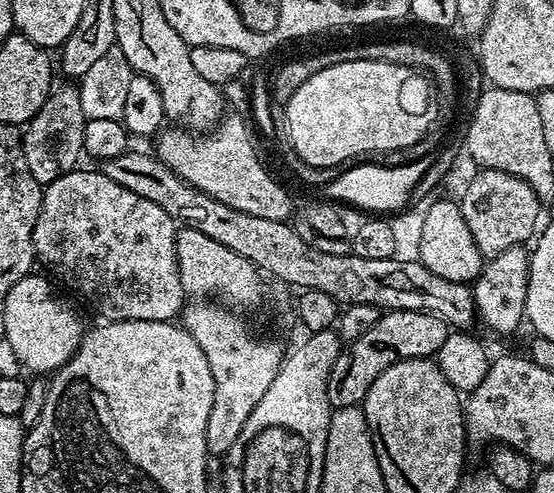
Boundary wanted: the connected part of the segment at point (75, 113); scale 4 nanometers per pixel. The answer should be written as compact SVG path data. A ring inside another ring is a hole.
M76 86L61 87L52 90L41 111L29 121L22 132L25 159L33 174L33 179L47 186L61 175L70 173L83 157L84 123L86 117L81 105L81 97Z

